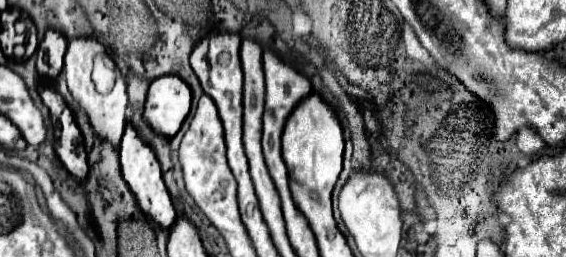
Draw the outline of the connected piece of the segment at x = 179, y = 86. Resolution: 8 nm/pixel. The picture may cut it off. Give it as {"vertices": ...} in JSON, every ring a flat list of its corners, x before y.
{"vertices":[[160,76,150,82,144,118,148,120,152,130,158,130,158,134,172,138,188,116,190,102,192,90,180,76]]}

